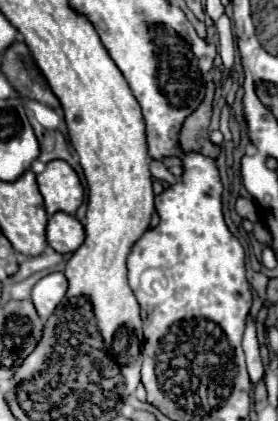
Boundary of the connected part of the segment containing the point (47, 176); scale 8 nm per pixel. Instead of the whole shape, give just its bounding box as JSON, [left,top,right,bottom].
[36,160,84,216]

